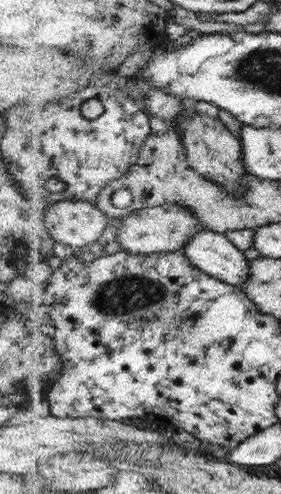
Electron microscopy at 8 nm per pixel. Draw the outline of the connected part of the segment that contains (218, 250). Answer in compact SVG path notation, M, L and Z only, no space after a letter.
M202 229L186 245L184 252L202 272L228 284L243 286L250 279L252 260L246 258L244 250L225 233Z

